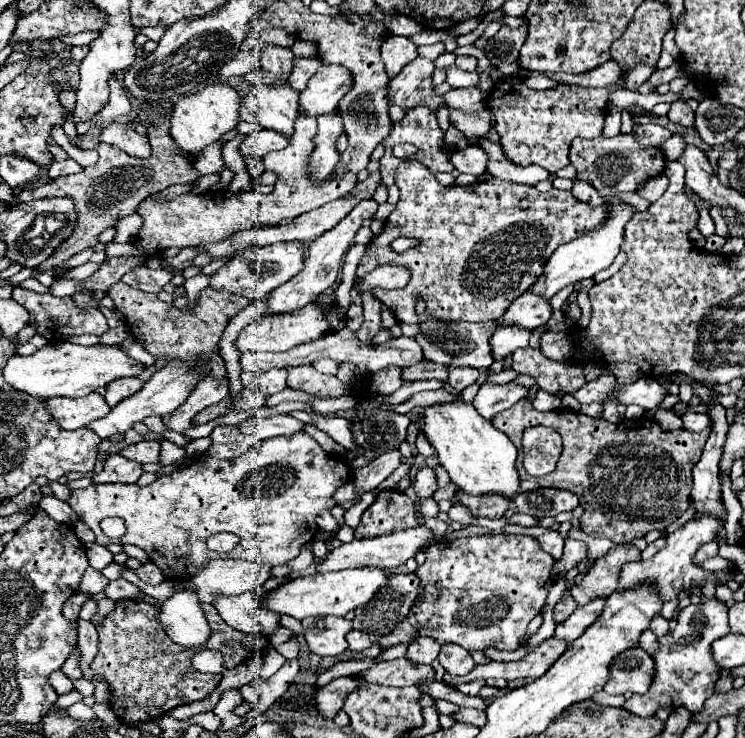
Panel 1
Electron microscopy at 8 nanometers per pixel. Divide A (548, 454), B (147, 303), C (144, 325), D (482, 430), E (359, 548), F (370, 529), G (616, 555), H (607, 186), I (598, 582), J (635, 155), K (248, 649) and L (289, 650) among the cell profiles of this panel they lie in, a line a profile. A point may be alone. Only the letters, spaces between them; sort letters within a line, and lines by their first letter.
A
B C
D
E
F
G I
H J
K
L

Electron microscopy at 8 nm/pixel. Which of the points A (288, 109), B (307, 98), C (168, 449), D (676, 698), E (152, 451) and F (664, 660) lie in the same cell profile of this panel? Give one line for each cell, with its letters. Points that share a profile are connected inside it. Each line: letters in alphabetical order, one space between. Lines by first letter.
A
B
C
D F
E

